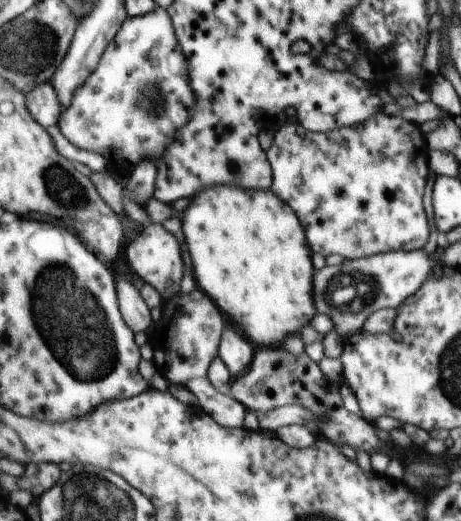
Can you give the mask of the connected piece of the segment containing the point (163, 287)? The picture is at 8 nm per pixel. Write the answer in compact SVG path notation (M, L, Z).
M148 223L142 226L138 237L124 245L125 254L129 266L137 273L137 276L154 286L163 301L170 300L180 292L180 284L185 270L181 243L161 223Z

